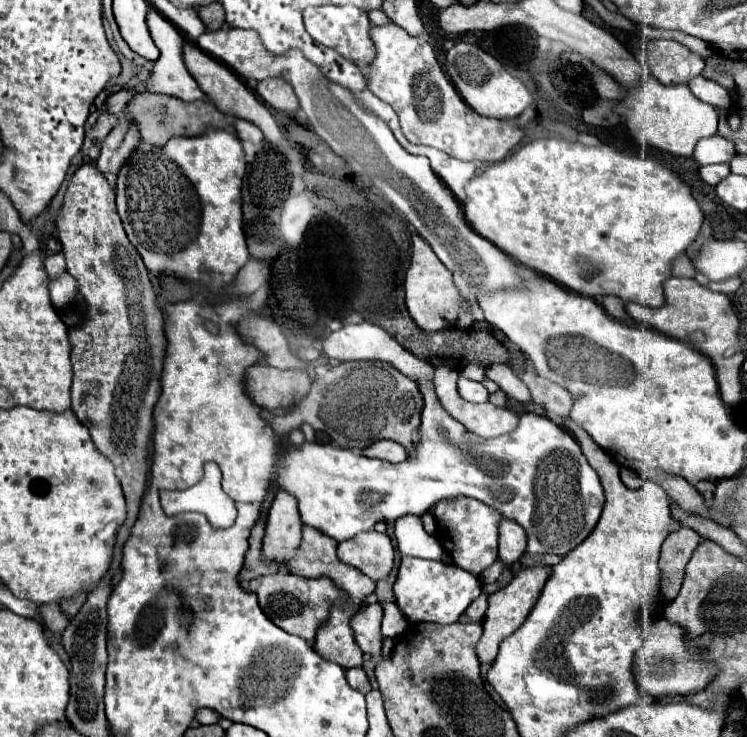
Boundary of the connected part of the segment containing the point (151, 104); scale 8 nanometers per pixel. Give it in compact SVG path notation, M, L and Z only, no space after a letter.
M141 92L129 102L127 112L131 120L139 124L141 130L141 140L163 146L171 136L199 136L203 134L209 126L213 128L225 128L227 118L221 114L211 100L197 100L197 102L183 102L173 96L163 96L163 94L151 94L151 92Z

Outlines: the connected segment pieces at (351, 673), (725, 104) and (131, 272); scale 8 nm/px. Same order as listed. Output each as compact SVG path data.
M349 668L347 670L347 682L351 688L359 690L361 694L367 694L371 690L371 684L369 684L369 678L367 674L363 672L363 668Z
M701 74L695 76L693 82L689 82L689 88L699 100L703 100L703 102L715 106L715 108L723 108L723 110L731 108L729 90L725 90L723 86L719 86L717 82L713 82L713 80L709 80Z
M83 164L71 176L55 228L63 244L67 272L79 282L81 294L87 304L87 318L81 322L81 326L69 330L69 340L73 348L71 362L75 372L73 386L71 386L71 398L73 398L71 410L79 418L79 422L89 428L95 448L113 462L115 476L119 478L127 500L127 520L117 534L117 546L111 564L111 568L117 570L121 562L123 542L127 540L129 528L137 520L139 504L147 486L147 472L149 472L147 456L151 450L149 442L151 442L151 428L153 428L153 406L161 392L159 378L161 378L163 356L165 356L163 312L157 306L149 272L123 230L121 218L115 208L115 192L95 164Z

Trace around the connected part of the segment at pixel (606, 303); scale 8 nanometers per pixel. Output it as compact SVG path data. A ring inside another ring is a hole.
M603 296L601 298L601 306L607 310L609 316L613 316L613 318L617 318L621 322L631 322L621 298L617 298L617 296Z

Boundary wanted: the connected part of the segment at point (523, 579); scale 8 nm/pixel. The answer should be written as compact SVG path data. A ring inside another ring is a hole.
M547 564L521 566L519 572L513 576L513 580L505 588L489 594L489 598L487 598L489 608L487 608L485 618L483 618L483 636L477 644L477 656L481 662L491 664L497 656L499 644L509 636L509 632L513 634L527 620L527 616L529 616L531 608L535 606L535 602L539 600L539 594L541 594L549 576L551 576L551 566L547 566Z

